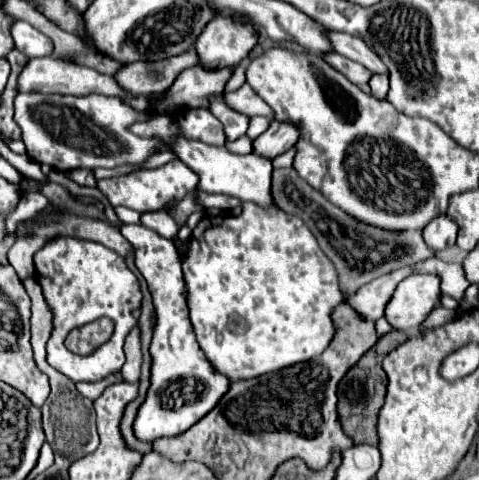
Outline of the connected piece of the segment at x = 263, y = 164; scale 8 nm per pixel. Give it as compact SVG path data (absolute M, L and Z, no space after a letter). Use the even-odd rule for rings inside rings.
M148 116L146 120L134 122L132 126L128 126L128 130L136 136L142 138L158 138L162 144L172 146L172 152L178 156L178 160L182 160L188 168L192 168L198 176L200 176L200 184L198 190L206 190L210 194L228 194L234 196L242 202L256 202L262 206L272 206L270 200L270 180L272 180L272 160L258 156L258 154L232 154L228 152L224 146L210 146L198 140L190 140L184 138L180 134L180 126L178 122L170 122L170 118L164 116Z

